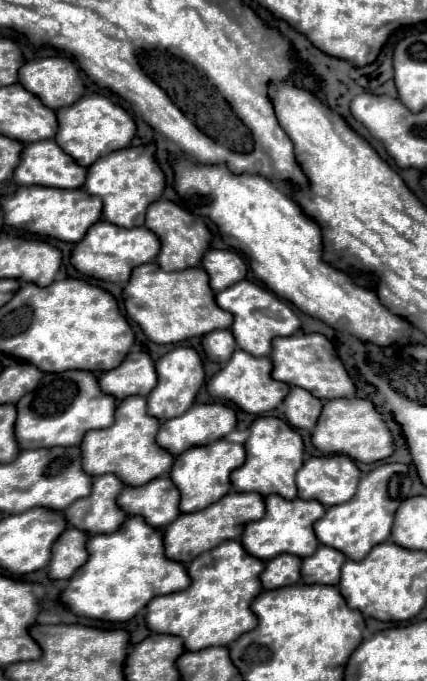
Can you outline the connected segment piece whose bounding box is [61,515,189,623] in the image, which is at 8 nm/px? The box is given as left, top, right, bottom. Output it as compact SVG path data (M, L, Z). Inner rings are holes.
M141 515L127 517L125 523L109 535L93 535L87 541L87 549L89 561L77 571L77 579L75 575L69 579L69 585L61 593L61 601L67 603L67 607L81 617L125 623L133 619L145 607L145 603L153 599L153 595L169 595L173 591L183 591L185 587L189 587L189 575L185 575L185 565L165 557L161 531L151 527Z

